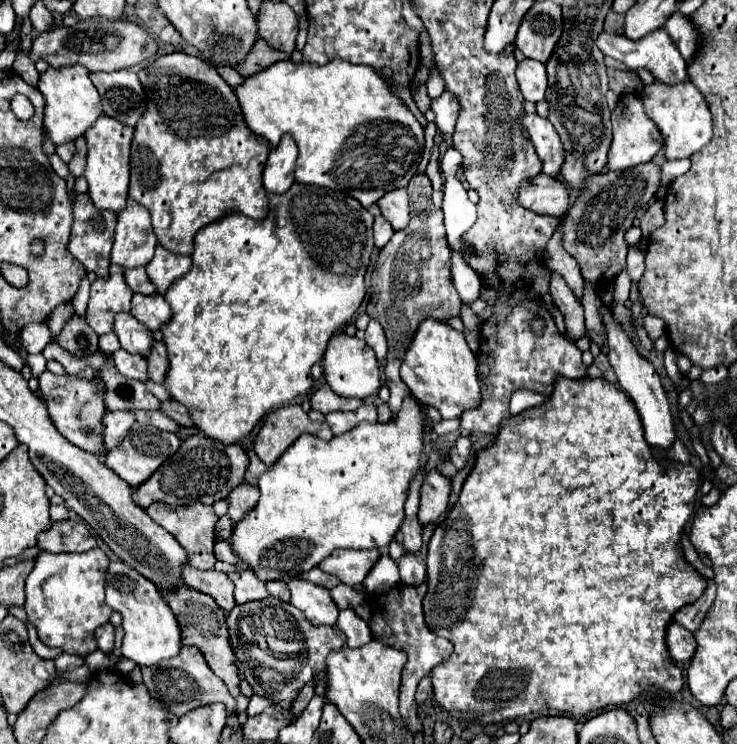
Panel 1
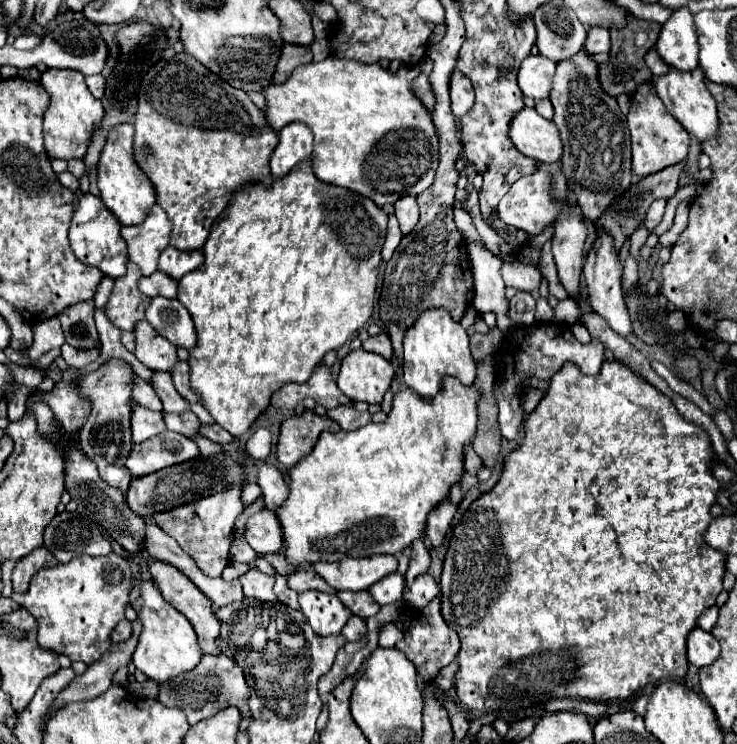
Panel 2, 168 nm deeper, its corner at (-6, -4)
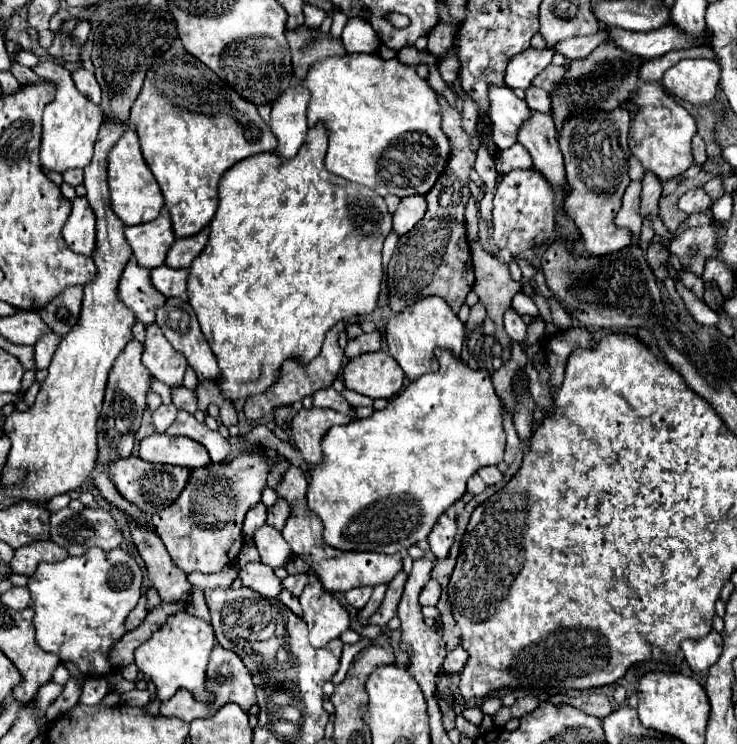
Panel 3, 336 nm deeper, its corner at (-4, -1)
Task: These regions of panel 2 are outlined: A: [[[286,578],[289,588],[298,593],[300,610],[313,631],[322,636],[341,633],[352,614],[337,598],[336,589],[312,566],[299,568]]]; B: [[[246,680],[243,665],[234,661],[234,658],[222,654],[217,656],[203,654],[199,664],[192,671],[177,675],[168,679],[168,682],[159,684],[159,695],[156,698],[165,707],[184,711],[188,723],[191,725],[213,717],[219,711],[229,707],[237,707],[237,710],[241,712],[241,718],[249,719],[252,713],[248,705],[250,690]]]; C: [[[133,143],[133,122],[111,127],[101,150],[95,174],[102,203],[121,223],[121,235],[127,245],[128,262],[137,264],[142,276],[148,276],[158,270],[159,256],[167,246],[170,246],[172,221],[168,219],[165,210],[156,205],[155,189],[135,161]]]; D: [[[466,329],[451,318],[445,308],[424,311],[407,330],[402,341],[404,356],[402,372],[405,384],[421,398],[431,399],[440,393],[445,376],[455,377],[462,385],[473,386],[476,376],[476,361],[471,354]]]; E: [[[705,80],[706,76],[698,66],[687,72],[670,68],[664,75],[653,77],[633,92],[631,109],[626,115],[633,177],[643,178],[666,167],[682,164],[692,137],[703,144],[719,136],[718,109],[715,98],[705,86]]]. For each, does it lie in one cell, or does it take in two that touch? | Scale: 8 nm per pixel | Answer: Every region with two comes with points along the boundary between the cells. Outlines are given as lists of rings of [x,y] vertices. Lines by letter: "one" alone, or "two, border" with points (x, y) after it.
A: two, border (298, 594), (310, 589), (335, 594)
B: one
C: two, border (155, 205), (139, 222), (121, 226)
D: one
E: two, border (652, 80), (655, 92), (664, 108), (690, 137)

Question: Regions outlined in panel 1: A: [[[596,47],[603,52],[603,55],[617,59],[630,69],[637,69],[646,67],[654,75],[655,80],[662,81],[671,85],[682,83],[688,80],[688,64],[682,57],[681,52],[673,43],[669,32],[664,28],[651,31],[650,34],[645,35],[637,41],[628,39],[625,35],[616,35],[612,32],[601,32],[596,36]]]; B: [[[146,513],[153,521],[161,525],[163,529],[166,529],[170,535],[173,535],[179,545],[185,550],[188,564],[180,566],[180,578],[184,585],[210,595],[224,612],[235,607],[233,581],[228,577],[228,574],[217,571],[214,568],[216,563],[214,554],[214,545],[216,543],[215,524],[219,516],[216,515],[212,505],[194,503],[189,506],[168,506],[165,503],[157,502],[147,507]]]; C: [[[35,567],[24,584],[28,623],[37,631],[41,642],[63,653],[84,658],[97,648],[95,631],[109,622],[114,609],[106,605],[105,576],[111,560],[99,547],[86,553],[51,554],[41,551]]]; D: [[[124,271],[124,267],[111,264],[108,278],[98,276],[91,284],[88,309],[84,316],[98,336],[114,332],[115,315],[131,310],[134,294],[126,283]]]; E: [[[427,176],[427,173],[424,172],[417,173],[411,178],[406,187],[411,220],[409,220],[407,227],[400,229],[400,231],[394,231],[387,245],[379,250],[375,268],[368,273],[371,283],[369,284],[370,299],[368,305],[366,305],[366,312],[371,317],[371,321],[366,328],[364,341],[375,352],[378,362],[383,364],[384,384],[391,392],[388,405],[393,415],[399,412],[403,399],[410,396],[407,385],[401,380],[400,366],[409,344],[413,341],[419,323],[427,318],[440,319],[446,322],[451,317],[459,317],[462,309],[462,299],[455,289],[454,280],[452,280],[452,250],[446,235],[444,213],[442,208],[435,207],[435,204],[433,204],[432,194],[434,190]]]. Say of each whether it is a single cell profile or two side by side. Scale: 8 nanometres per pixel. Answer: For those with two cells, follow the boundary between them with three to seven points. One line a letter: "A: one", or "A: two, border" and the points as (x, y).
A: one
B: two, border (188, 564), (203, 569), (213, 568)
C: one
D: one
E: two, border (371, 319), (373, 318), (384, 332), (387, 351), (385, 361), (382, 363)

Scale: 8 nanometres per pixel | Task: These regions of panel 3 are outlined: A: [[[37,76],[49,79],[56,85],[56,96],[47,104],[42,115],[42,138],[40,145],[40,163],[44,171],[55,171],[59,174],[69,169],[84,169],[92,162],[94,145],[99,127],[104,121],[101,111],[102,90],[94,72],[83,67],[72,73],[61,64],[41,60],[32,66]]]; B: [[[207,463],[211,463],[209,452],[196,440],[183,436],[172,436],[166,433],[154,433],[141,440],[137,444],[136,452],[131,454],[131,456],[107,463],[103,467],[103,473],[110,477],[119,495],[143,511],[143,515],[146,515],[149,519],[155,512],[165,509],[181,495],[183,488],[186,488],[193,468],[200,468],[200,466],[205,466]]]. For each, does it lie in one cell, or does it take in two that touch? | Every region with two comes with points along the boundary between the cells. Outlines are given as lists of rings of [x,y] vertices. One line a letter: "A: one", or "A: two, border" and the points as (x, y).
A: two, border (72, 73), (70, 76), (74, 85), (86, 97), (99, 105)
B: two, border (136, 451), (142, 459), (151, 462), (180, 465), (190, 470)

